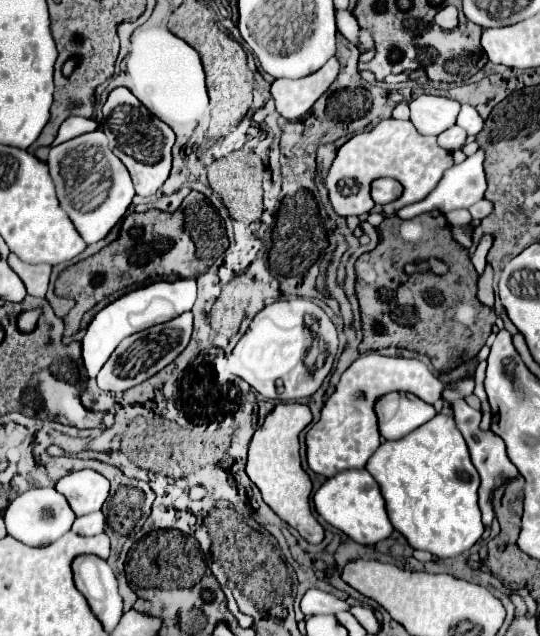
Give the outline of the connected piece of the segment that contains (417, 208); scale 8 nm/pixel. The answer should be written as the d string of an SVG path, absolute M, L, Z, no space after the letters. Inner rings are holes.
M478 149L473 156L465 158L461 164L451 166L451 170L447 170L447 174L443 176L443 182L439 182L439 186L423 202L401 208L397 216L401 220L409 220L409 218L415 218L415 216L419 216L423 212L431 212L431 210L439 210L439 212L447 214L457 208L469 208L471 204L475 204L483 198L485 188L487 188L487 184L485 184L485 170L483 170L483 150Z

